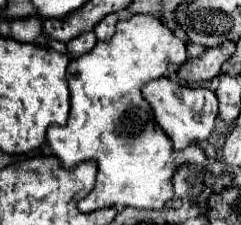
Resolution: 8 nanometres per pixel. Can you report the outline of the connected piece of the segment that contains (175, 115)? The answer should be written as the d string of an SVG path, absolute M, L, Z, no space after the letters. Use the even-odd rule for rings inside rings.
M162 76L158 80L148 82L142 88L142 96L150 104L156 124L174 142L176 150L182 150L192 142L202 142L212 134L214 120L218 116L218 98L216 98L216 94L212 90L186 88L186 86L180 86L180 84L172 82L170 78Z

